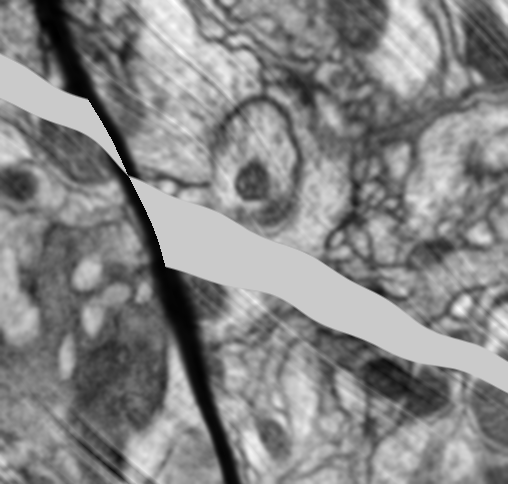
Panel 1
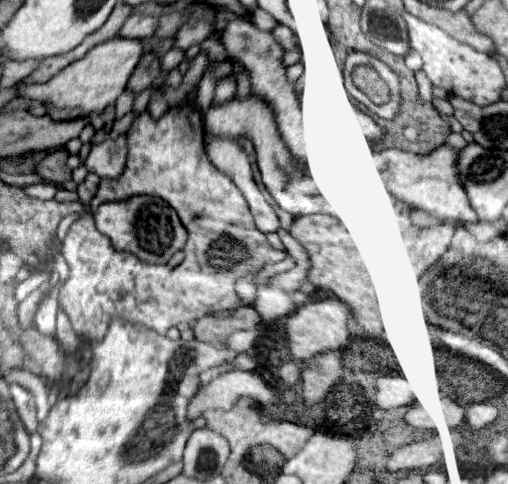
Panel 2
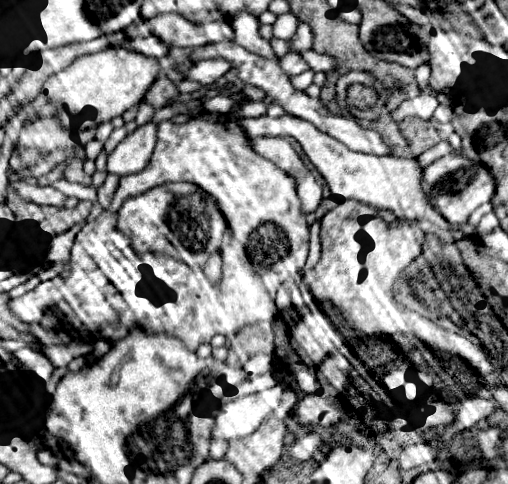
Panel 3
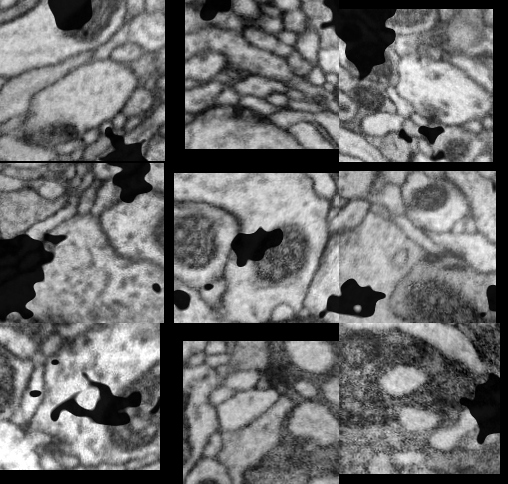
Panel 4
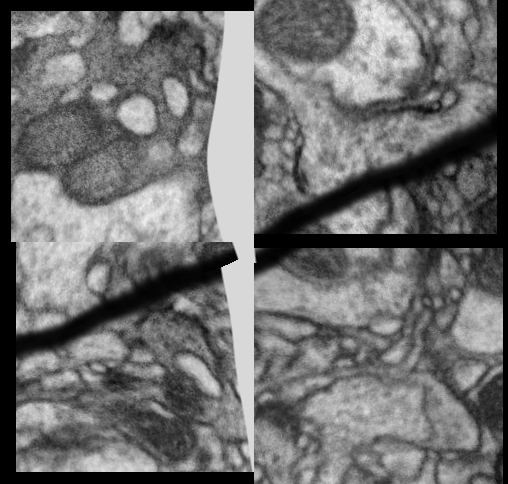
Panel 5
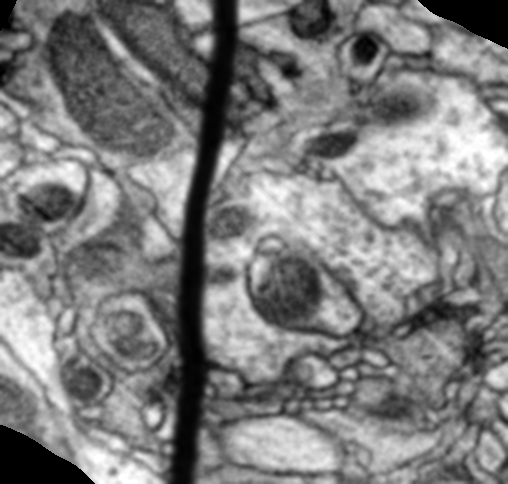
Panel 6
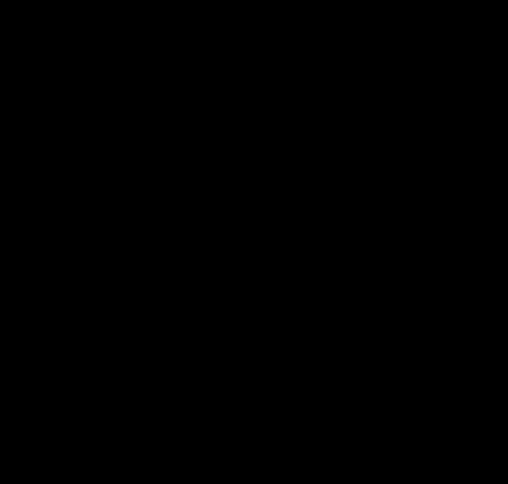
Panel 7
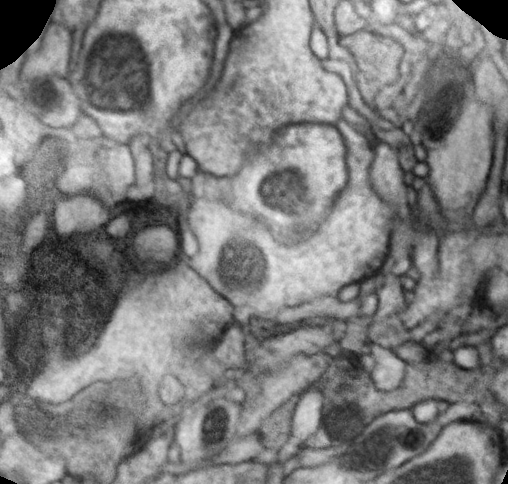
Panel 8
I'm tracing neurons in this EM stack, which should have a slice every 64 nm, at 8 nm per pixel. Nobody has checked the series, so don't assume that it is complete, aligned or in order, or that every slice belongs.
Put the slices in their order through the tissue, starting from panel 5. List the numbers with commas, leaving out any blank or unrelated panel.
5, 1, 8, 4, 3, 2, 6

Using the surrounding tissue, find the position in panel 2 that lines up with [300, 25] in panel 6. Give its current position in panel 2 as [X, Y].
[272, 454]

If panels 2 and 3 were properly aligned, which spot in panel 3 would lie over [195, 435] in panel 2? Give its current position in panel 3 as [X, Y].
[206, 462]

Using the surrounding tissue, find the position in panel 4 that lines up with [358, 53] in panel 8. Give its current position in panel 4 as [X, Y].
[22, 227]

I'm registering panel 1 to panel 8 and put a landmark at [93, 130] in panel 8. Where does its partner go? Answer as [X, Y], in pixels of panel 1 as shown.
[87, 207]

